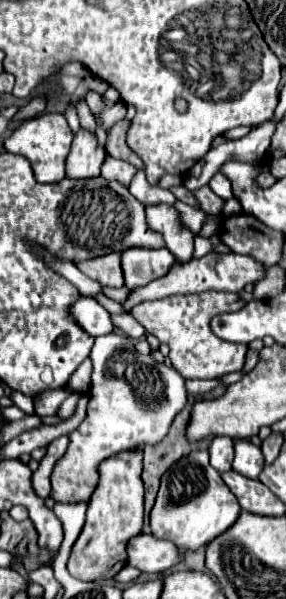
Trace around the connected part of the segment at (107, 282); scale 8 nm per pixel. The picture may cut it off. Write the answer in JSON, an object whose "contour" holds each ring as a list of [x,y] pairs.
{"contour":[[[116,252],[94,258],[94,260],[80,262],[78,268],[80,268],[80,272],[84,272],[92,280],[100,282],[102,286],[112,286],[112,288],[122,288],[124,286],[122,262],[120,262],[120,254],[116,254]]]}

